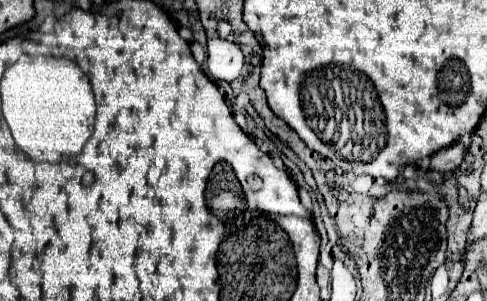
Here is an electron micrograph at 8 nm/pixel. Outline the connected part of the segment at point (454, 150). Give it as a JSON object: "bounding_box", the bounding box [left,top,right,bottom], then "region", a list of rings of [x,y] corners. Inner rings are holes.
{"bounding_box":[429,142,467,174],"region":[[[457,142],[455,146],[449,146],[449,148],[445,148],[445,150],[437,152],[437,154],[433,154],[433,156],[431,156],[429,170],[441,172],[441,174],[449,174],[449,172],[453,172],[453,170],[461,164],[465,152],[467,152],[467,148],[465,148],[461,142]]]}

